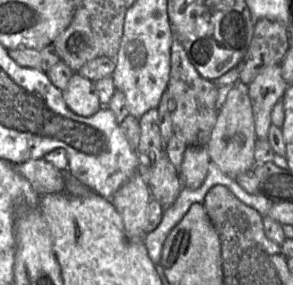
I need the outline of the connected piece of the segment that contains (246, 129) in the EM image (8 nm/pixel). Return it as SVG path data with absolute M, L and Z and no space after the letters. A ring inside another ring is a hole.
M237 83L229 91L226 101L219 109L216 123L207 139L206 148L210 160L219 169L235 177L240 173L253 170L255 143L257 140L252 104L248 94L248 85Z

